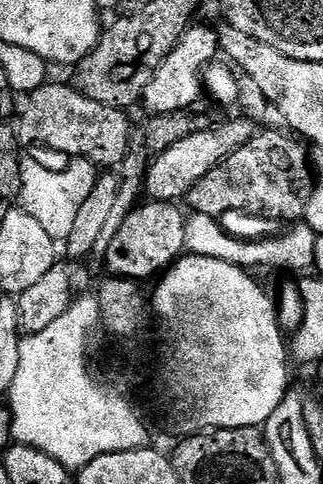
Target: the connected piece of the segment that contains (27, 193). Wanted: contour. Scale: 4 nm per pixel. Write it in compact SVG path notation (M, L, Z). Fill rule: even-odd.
M28 155L20 158L19 208L34 215L34 219L38 219L38 223L42 223L42 228L54 239L59 238L62 231L74 227L74 218L82 208L82 203L86 203L86 195L90 195L94 189L98 176L97 166L89 161L72 159L67 164L65 169L47 169L42 162Z

